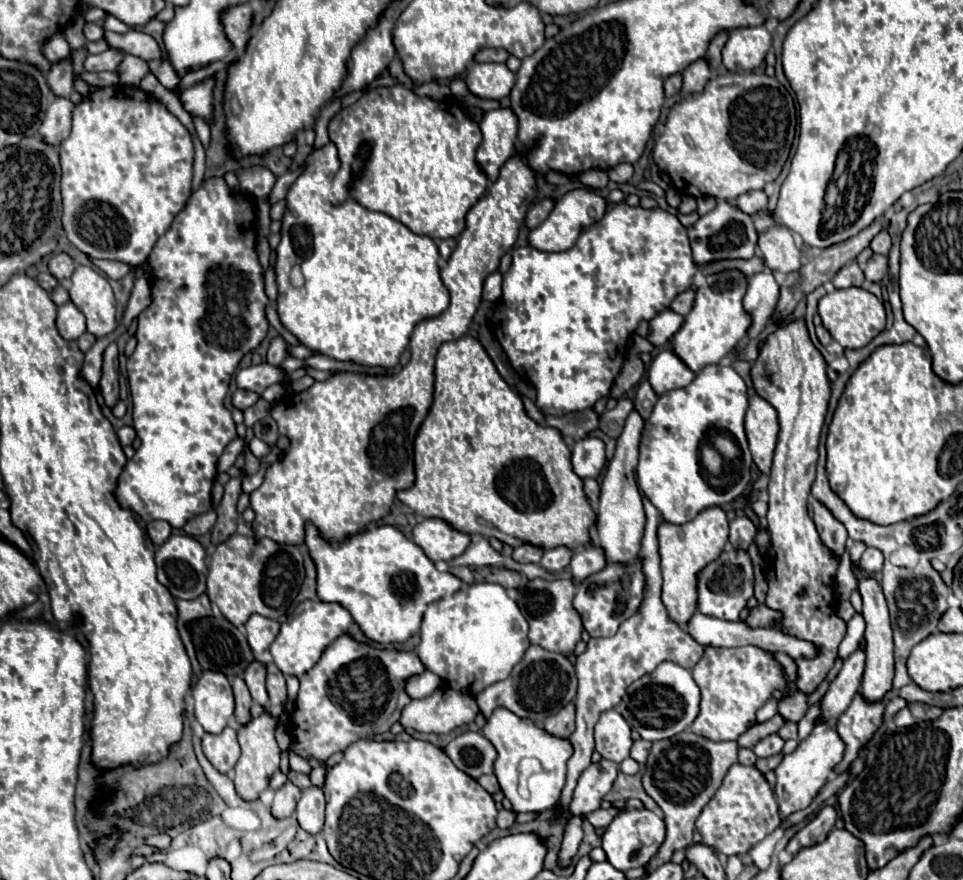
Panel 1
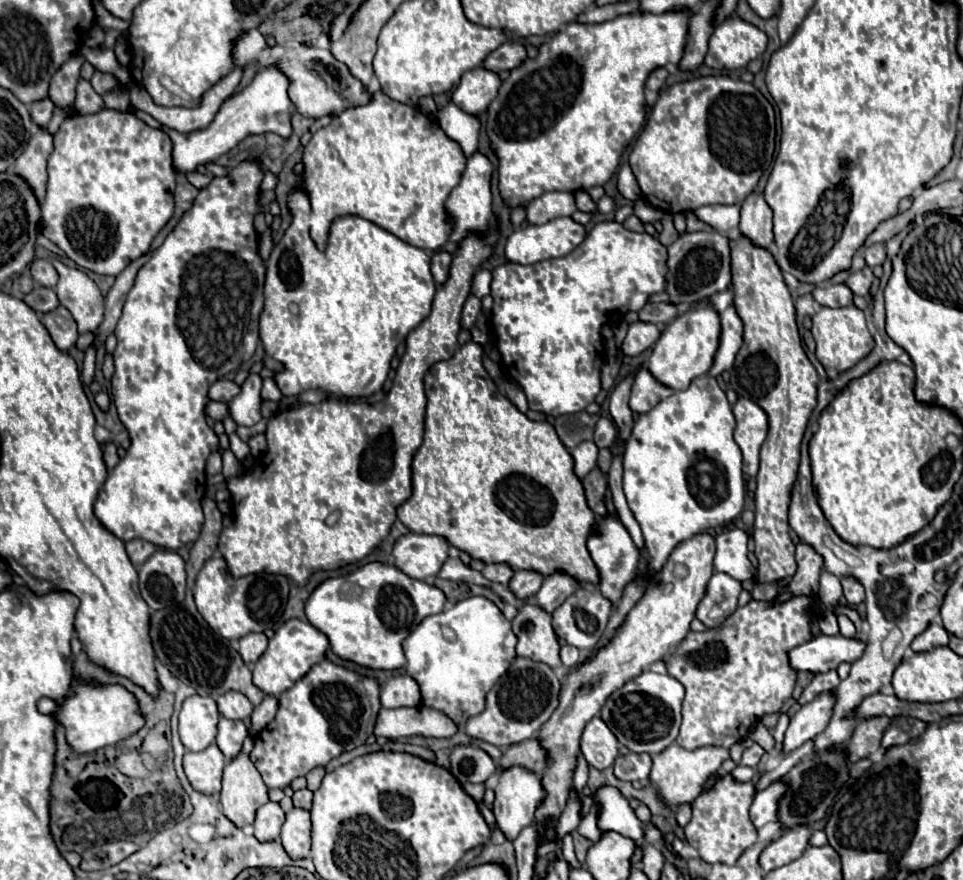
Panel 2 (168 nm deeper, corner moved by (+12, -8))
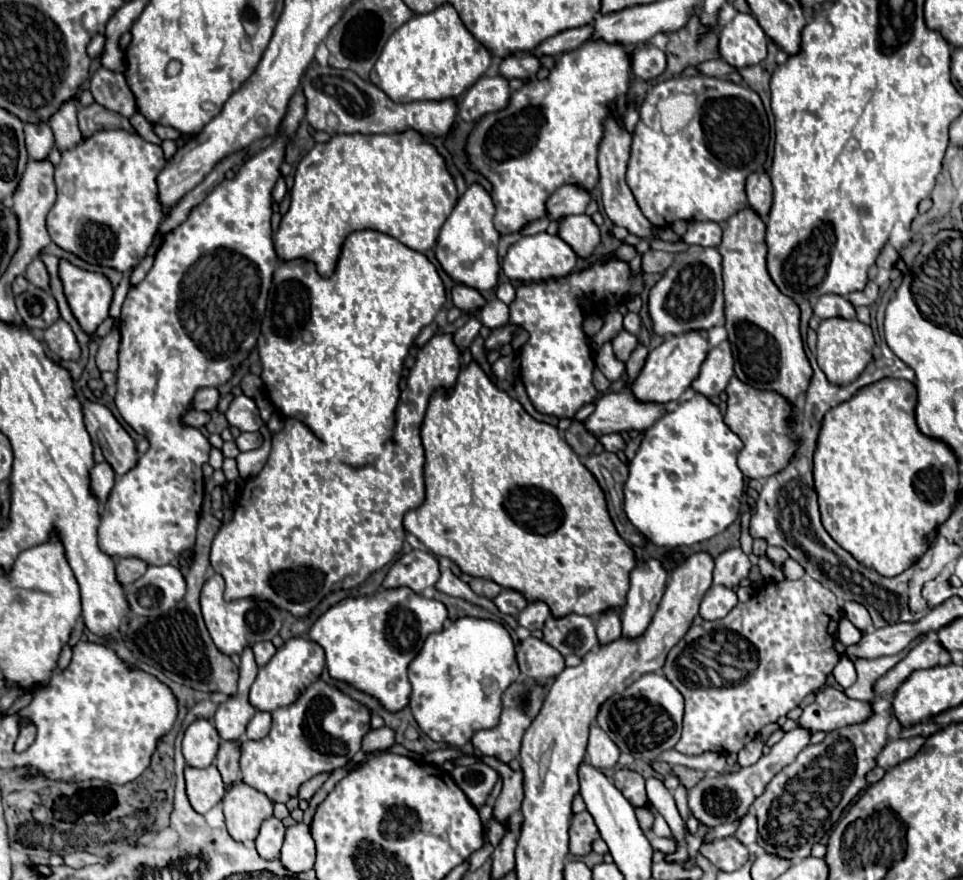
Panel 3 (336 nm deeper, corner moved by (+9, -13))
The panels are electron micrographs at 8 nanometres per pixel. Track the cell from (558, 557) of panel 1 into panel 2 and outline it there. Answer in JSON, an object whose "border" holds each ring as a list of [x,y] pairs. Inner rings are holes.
{"border":[[[518,570],[514,572],[510,584],[508,584],[508,590],[520,598],[520,600],[526,600],[530,596],[534,596],[538,590],[540,590],[540,584],[542,584],[544,576],[538,574],[538,572],[532,572],[532,570]]]}

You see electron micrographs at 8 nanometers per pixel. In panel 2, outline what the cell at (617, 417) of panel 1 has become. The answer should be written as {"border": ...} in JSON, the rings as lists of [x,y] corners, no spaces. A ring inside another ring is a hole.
{"border":[[[600,418],[594,430],[594,444],[598,448],[610,448],[616,440],[616,428],[612,424],[612,420],[608,418]]]}

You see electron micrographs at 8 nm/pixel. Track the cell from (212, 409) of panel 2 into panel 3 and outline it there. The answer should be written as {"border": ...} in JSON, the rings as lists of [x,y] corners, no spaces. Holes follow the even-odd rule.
{"border":[[[189,411],[185,417],[183,417],[183,421],[187,423],[187,425],[193,425],[193,427],[203,427],[203,425],[207,425],[207,421],[209,421],[211,417],[209,417],[209,413],[199,413],[199,411]]]}

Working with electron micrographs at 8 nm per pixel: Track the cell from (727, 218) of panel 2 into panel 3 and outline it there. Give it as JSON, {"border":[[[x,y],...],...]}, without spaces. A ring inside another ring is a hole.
{"border":[[[691,221],[687,233],[683,235],[683,241],[689,245],[717,247],[721,235],[723,235],[723,227],[715,221]]]}

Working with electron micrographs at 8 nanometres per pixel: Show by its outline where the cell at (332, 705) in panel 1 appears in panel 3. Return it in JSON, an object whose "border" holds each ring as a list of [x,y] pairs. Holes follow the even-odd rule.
{"border":[[[321,679],[311,683],[295,703],[287,707],[279,707],[271,715],[273,715],[273,725],[267,737],[259,741],[243,739],[239,763],[241,763],[243,781],[263,791],[273,803],[287,803],[291,797],[297,795],[297,789],[301,787],[301,783],[309,781],[317,773],[331,773],[337,767],[349,763],[353,755],[361,749],[363,737],[371,731],[371,711],[365,705],[351,699],[349,695],[345,695],[343,691],[339,691],[337,687],[331,687]]]}

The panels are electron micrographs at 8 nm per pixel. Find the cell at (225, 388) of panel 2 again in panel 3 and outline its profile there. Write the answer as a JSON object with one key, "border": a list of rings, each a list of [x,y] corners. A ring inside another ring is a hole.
{"border":[[[205,387],[205,389],[199,389],[195,393],[193,409],[213,411],[213,409],[217,409],[217,405],[219,405],[219,391],[215,387]]]}

